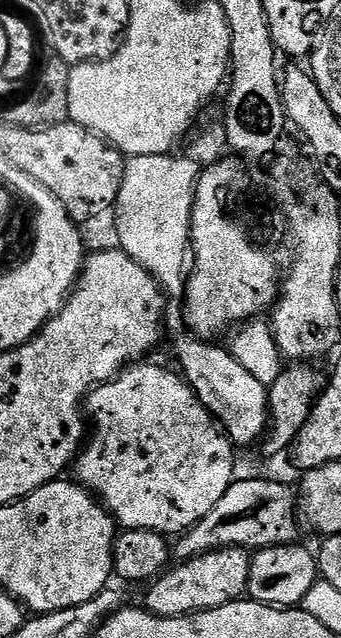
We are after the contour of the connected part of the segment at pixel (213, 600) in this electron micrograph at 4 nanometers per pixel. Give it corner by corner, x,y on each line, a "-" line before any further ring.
219,548
193,560
177,563
176,569
173,567
165,571
147,585
149,588
142,601
143,607
156,616
174,618
189,616
191,612
205,612
229,604
231,600
239,600
248,590
251,561
251,555
245,549

